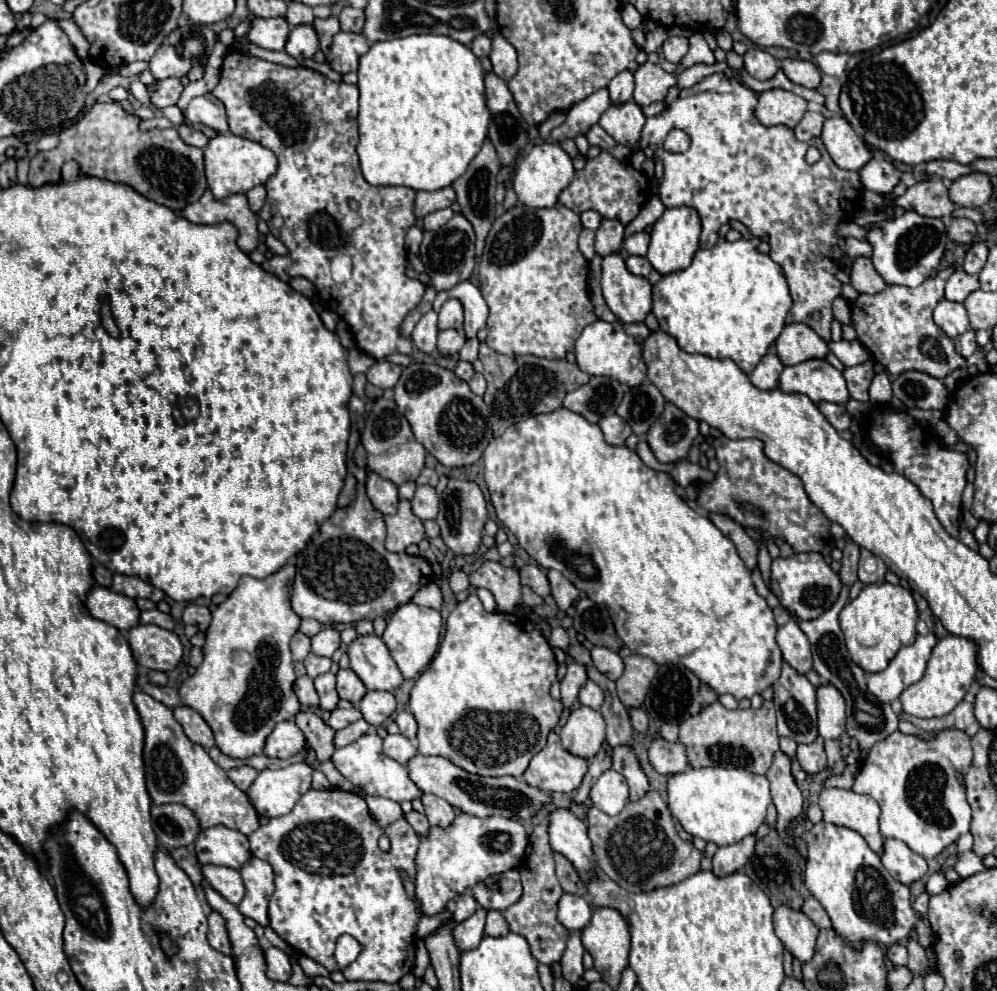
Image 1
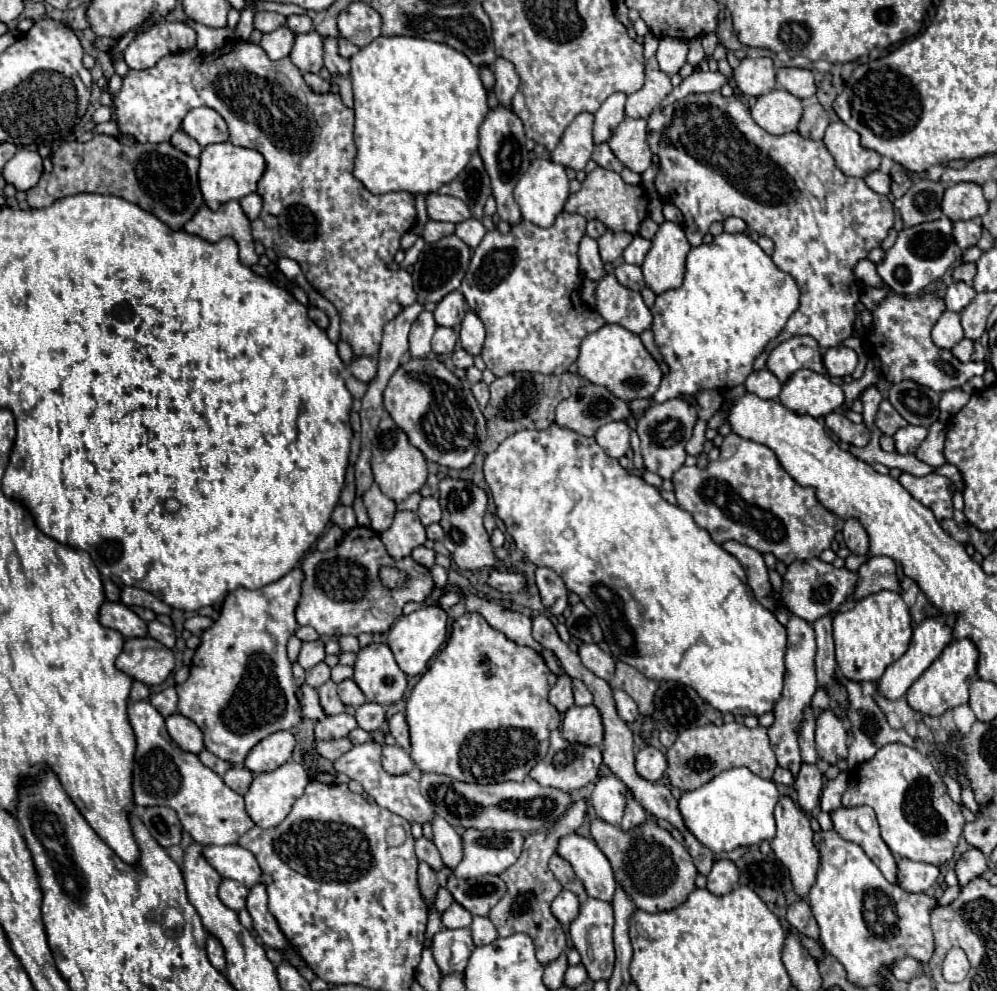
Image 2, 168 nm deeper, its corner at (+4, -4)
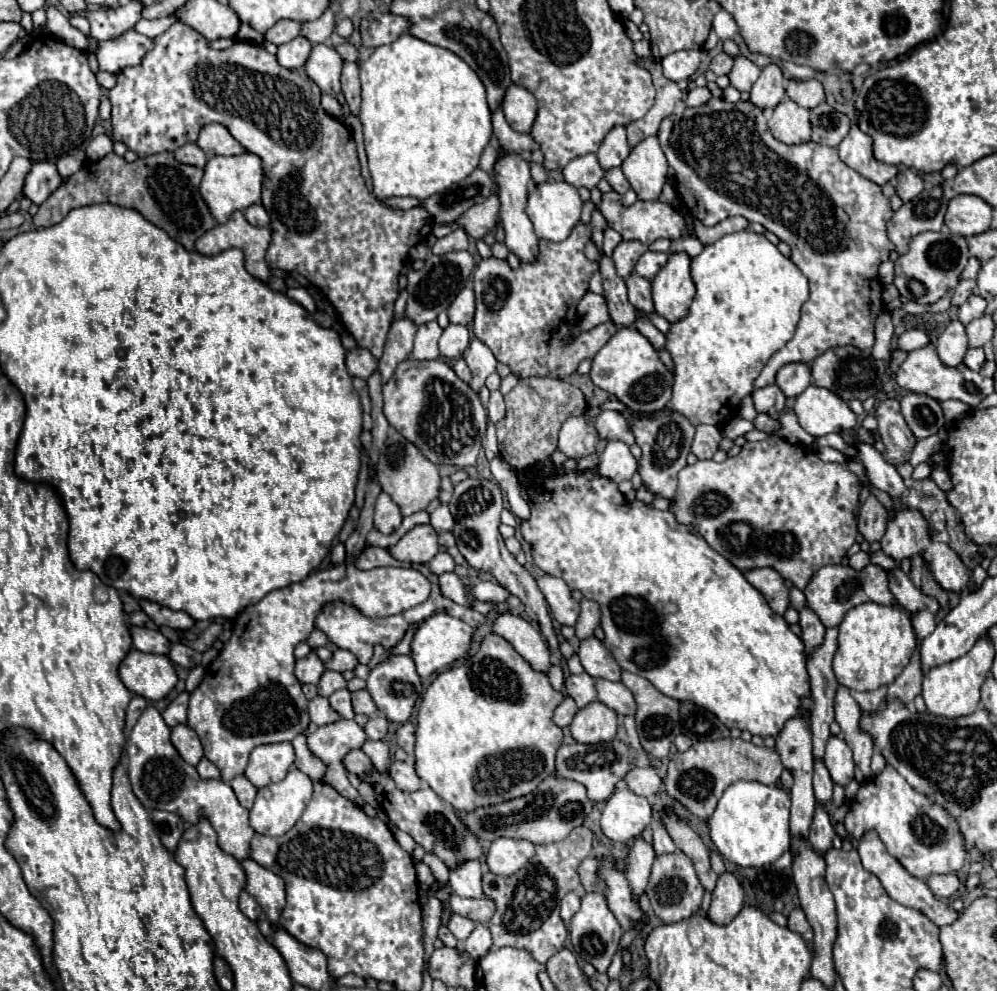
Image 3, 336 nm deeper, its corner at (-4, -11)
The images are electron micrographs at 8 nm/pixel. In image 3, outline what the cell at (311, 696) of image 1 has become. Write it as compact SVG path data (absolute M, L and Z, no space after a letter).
M315 697L313 701L309 701L309 717L315 725L327 725L341 719L341 715L331 709L325 697Z

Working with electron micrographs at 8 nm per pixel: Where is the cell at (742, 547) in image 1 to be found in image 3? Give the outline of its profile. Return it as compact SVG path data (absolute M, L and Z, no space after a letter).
M753 569L745 573L745 579L763 593L763 597L769 601L771 609L777 615L783 615L789 607L789 589L783 583L783 577L775 569Z

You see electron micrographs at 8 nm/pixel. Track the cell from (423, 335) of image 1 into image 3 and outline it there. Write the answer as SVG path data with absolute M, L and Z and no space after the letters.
M431 321L431 323L425 323L417 329L417 335L415 335L415 345L413 345L413 353L411 357L417 359L417 361L427 361L427 359L439 359L441 353L439 353L439 337L441 337L443 329L439 327L437 321Z

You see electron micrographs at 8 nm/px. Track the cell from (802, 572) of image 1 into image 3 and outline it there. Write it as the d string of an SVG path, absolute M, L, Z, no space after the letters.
M873 563L863 567L861 571L855 571L849 565L847 567L827 565L825 569L819 569L813 575L813 581L807 585L805 597L807 597L807 605L819 615L819 619L825 627L837 627L849 609L869 603L869 601L879 603L879 605L897 605L891 589L889 589L887 571Z

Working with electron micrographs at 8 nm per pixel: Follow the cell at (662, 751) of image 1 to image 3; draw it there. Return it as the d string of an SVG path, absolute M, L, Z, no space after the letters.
M649 765L649 767L633 767L627 775L625 775L625 785L629 791L633 791L635 795L641 797L651 797L659 791L661 787L661 779L657 775L657 771Z

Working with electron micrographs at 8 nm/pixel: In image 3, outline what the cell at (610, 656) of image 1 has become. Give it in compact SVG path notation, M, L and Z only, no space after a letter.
M597 637L583 639L577 655L581 659L581 665L591 677L601 677L607 681L621 679L621 667L617 665L615 657L605 649L605 645Z

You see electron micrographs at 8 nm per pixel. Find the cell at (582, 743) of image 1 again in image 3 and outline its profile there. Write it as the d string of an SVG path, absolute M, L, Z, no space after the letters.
M591 701L587 707L577 711L571 723L571 735L579 743L611 741L617 733L617 725L617 713L613 709L601 701Z

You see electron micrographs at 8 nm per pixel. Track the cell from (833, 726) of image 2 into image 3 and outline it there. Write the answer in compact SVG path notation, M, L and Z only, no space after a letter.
M841 737L829 739L823 763L829 769L829 775L835 785L841 785L841 787L849 785L849 781L853 779L853 755L849 745Z

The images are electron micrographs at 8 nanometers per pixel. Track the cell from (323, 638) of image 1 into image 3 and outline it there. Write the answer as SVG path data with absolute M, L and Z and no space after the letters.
M311 651L305 659L299 659L297 661L297 665L295 665L295 677L297 677L297 681L299 683L317 683L319 679L321 679L321 675L323 675L323 661Z

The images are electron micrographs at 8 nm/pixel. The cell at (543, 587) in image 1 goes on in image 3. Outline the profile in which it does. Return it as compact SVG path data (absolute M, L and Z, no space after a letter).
M477 581L469 587L469 595L475 601L493 601L493 603L503 603L509 597L509 591L503 589L497 583L491 581Z

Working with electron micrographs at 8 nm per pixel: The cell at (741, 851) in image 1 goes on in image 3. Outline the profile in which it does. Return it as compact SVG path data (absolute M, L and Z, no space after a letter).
M723 873L713 891L707 917L717 925L727 925L743 907L743 889L731 873Z

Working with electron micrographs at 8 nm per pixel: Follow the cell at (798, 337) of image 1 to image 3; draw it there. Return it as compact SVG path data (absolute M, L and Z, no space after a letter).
M793 363L785 365L777 373L777 387L785 393L785 397L797 397L811 385L811 373L809 365L805 363Z

